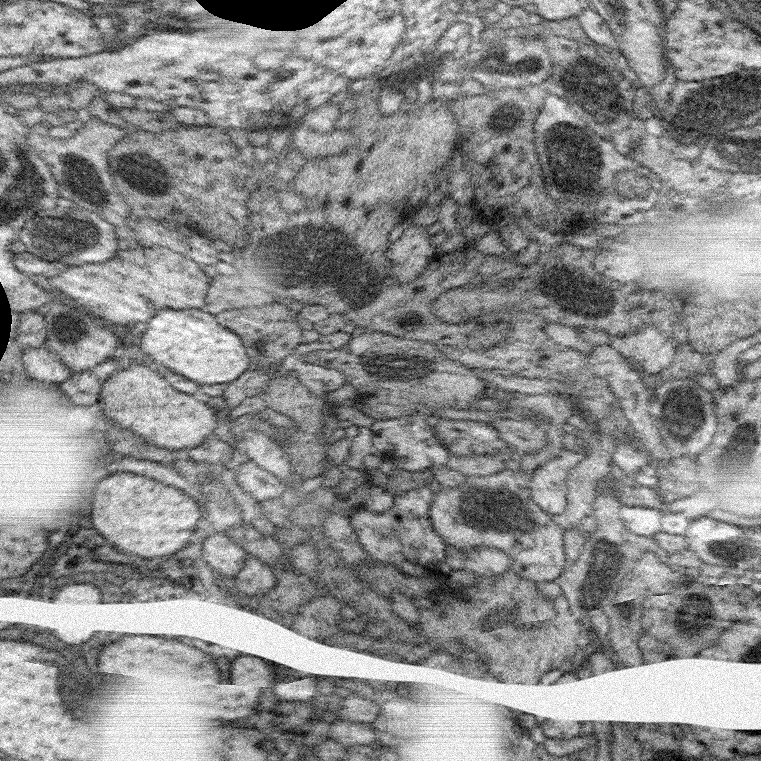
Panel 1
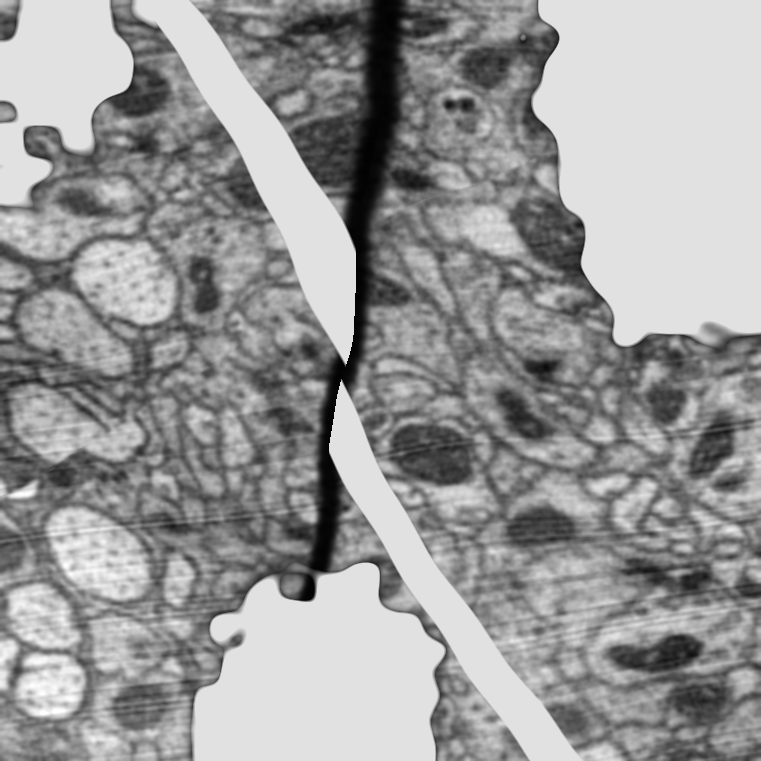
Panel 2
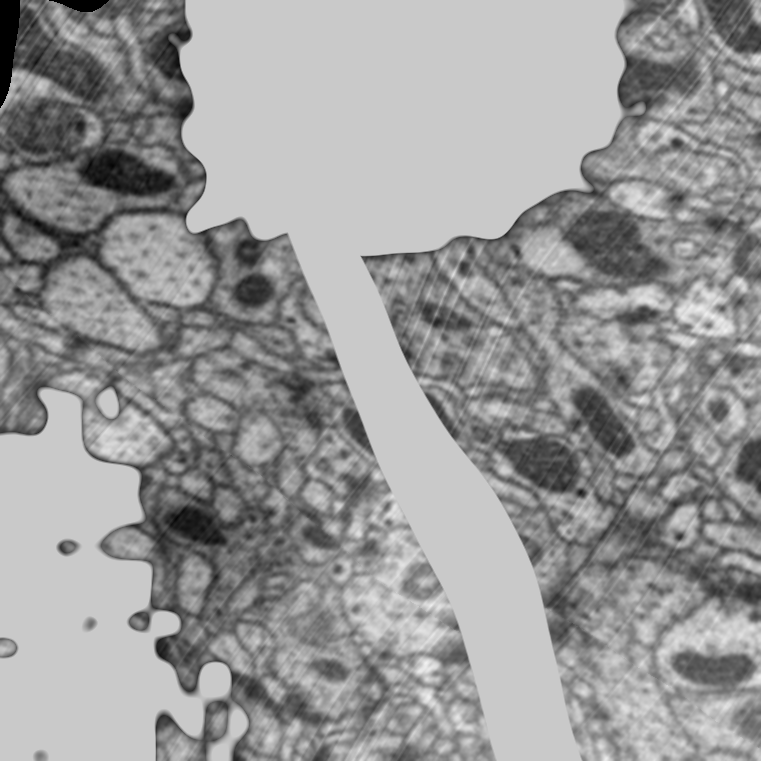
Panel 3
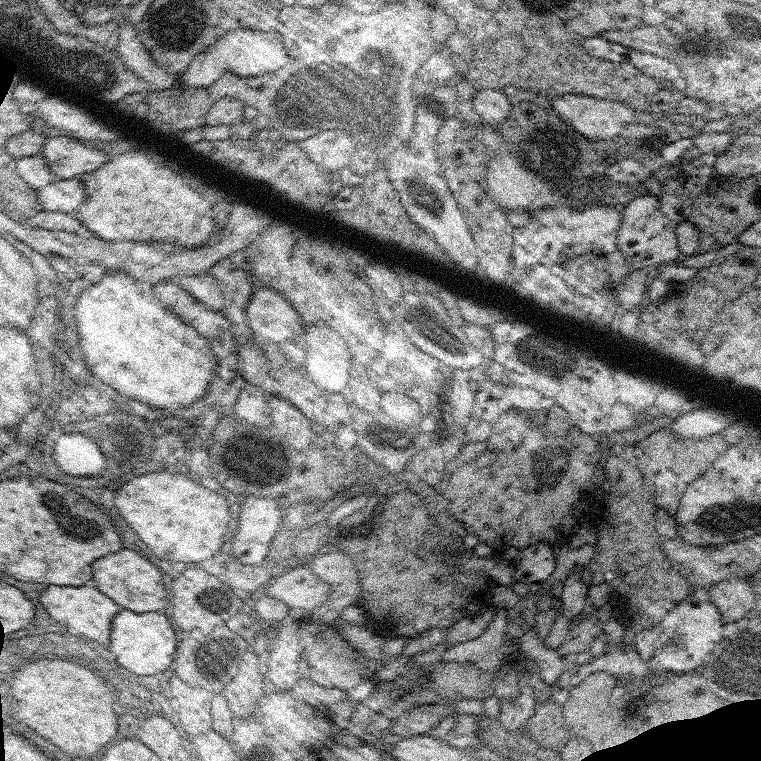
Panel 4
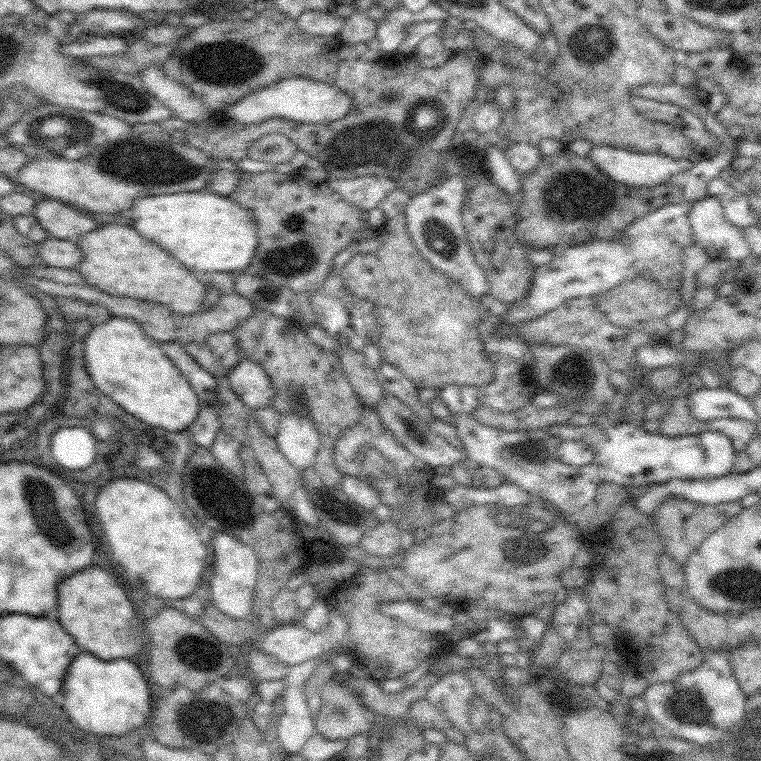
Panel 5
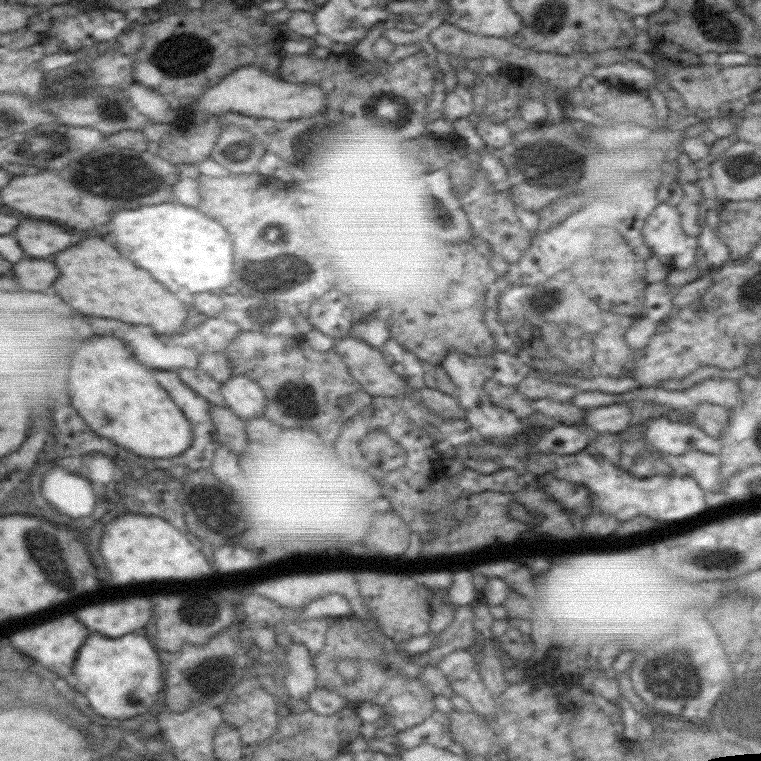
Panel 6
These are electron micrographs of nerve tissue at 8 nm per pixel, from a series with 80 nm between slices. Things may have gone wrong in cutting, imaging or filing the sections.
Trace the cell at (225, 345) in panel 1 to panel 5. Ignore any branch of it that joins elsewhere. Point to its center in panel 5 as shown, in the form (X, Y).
(206, 231)

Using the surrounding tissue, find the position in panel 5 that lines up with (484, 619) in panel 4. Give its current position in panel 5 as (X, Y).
(454, 663)

